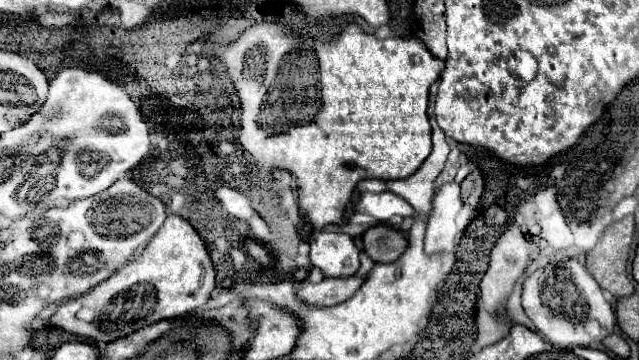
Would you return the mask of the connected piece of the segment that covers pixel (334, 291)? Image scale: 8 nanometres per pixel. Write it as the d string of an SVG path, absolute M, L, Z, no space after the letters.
M351 275L351 277L337 277L337 279L323 279L321 283L305 283L303 289L299 289L299 297L305 299L311 305L337 305L349 299L361 285L365 277L363 275Z

